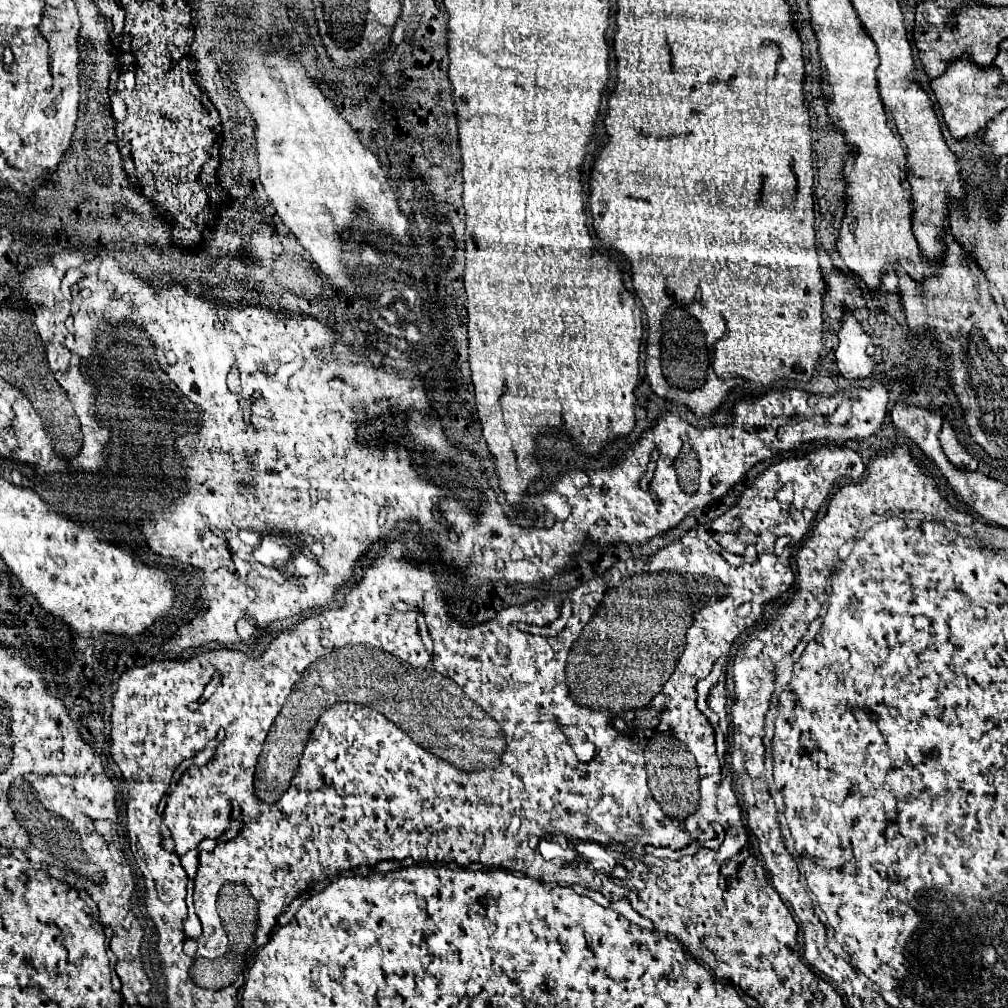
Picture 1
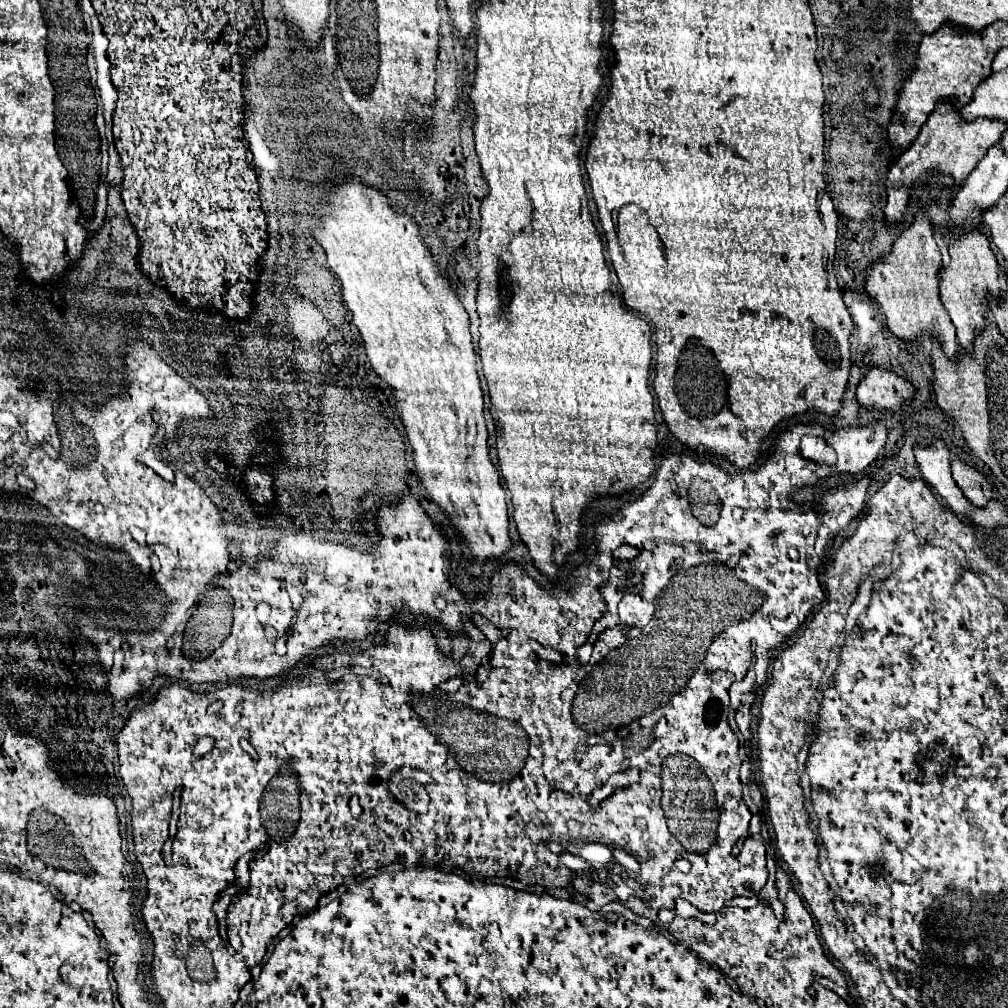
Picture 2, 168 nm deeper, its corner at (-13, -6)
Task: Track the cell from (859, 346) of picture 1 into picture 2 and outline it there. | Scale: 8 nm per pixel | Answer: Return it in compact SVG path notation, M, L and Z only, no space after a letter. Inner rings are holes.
M871 365L857 385L857 401L867 409L885 409L901 413L903 401L913 397L913 385L909 379L897 375L891 369Z

